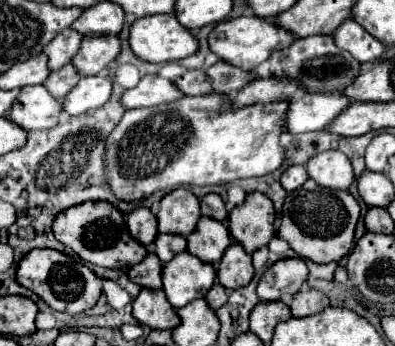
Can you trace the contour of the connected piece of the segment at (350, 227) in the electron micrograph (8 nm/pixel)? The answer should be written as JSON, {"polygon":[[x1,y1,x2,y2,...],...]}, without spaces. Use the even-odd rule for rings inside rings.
{"polygon":[[308,179,300,189,286,195,282,217,280,217,278,237,288,241,290,247,304,259,310,259,314,263,332,263,332,261,338,261,350,253,352,243,354,243,354,229,356,229,358,217,360,217,360,207,348,191,326,189,326,187,320,187,316,181]]}

